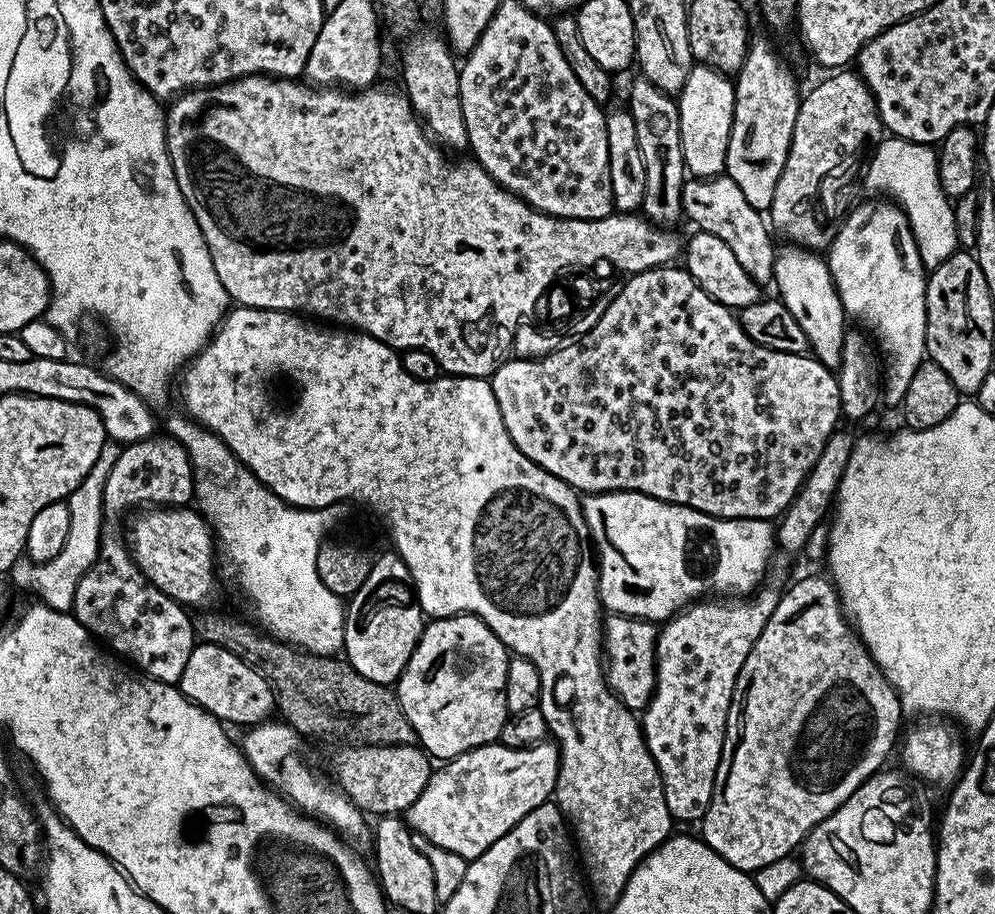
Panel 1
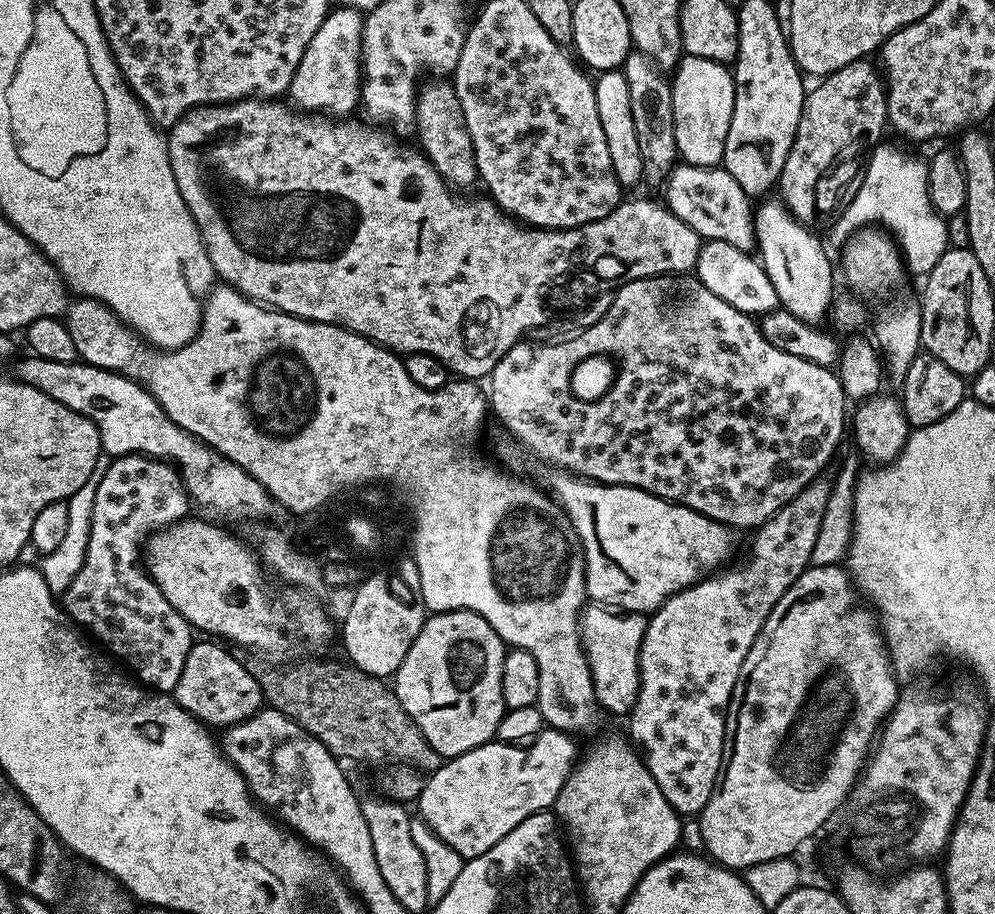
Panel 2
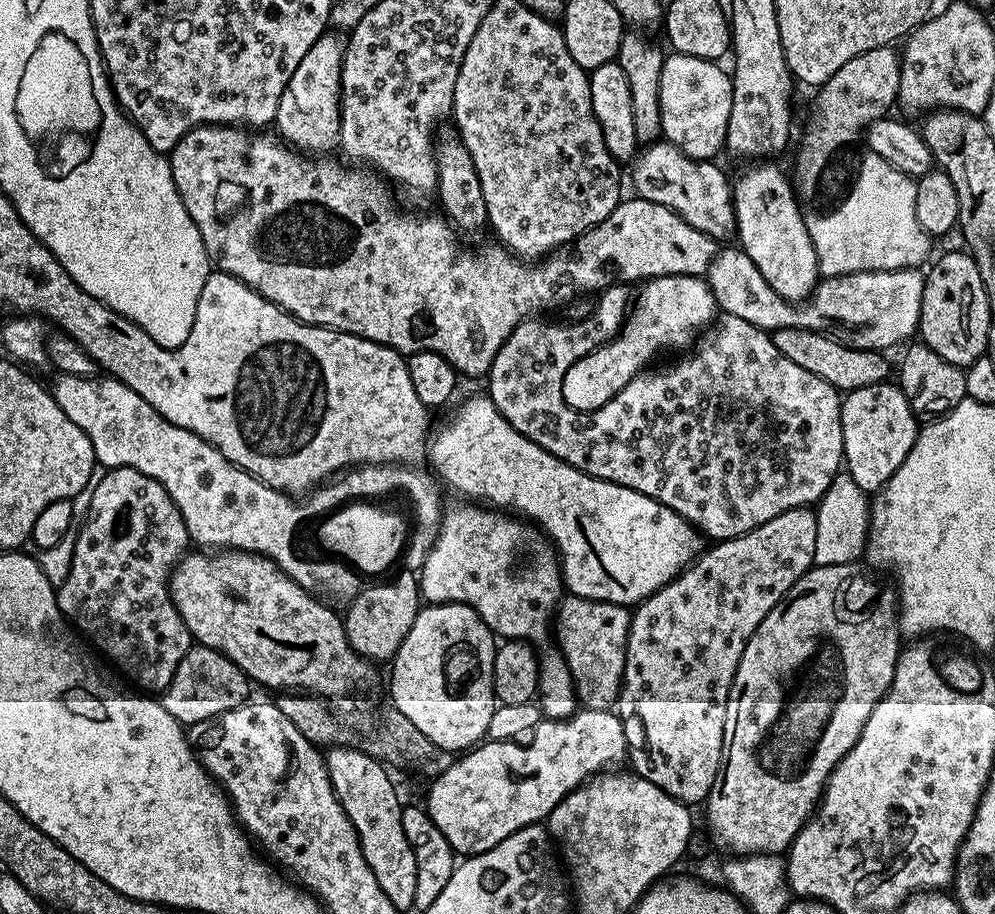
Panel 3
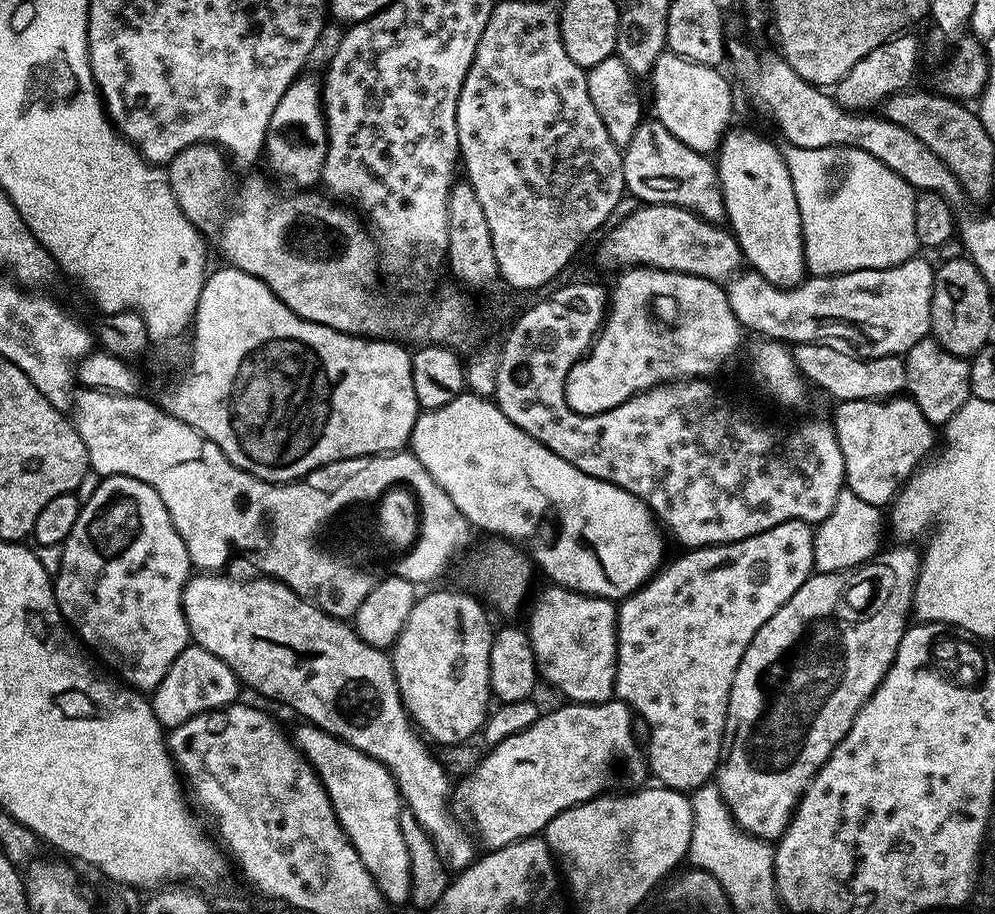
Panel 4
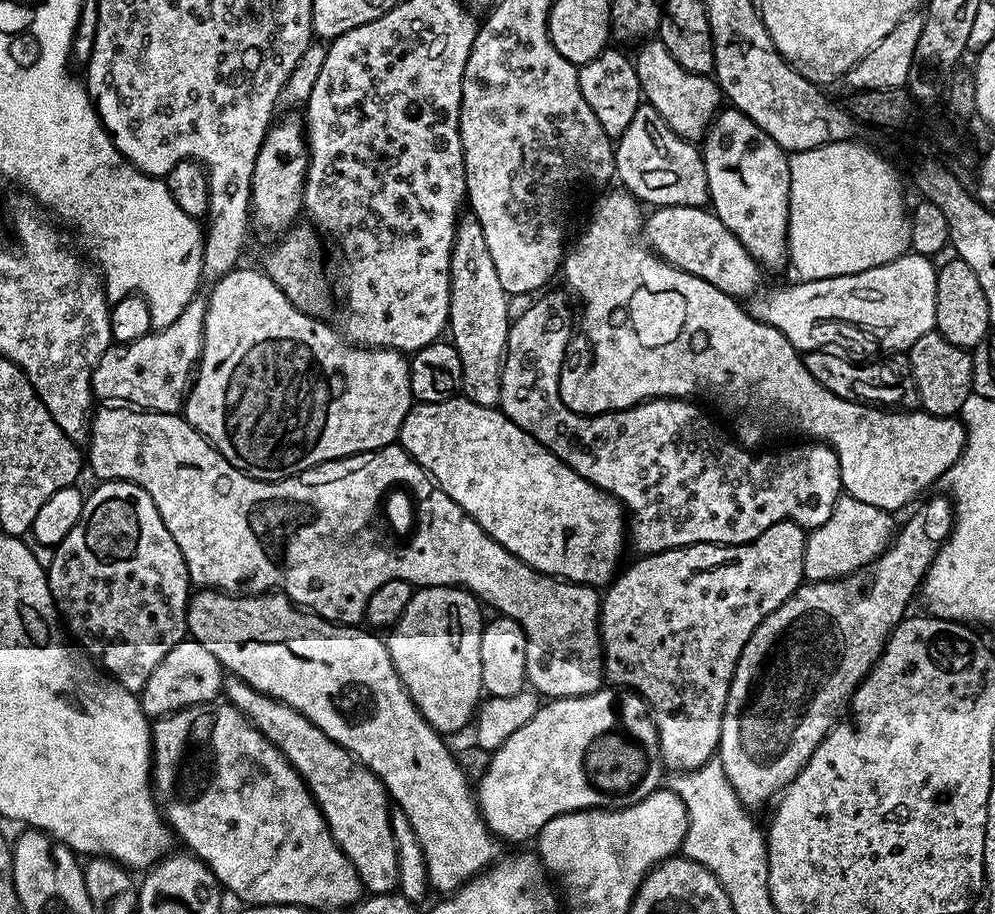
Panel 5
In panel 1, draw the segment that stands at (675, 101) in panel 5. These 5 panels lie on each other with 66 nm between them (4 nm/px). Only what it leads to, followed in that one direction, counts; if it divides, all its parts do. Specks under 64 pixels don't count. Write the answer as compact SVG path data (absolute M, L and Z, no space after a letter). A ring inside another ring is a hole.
M701 63L690 70L686 86L678 93L678 103L684 167L693 177L711 178L724 172L726 146L730 146L730 130L734 122L735 101L736 85L725 73Z

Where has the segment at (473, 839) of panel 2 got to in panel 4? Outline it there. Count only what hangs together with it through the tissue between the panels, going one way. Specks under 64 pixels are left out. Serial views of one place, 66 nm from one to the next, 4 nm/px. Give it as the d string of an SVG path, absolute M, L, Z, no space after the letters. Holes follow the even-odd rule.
M610 698L601 704L564 702L561 705L545 716L544 713L537 715L529 728L506 738L506 742L491 745L481 755L480 765L468 776L459 777L457 784L460 785L457 788L455 785L451 803L470 828L472 823L471 831L479 843L481 840L485 844L485 849L501 848L515 840L543 833L545 826L562 810L601 794L635 790L647 781L644 779L649 779L645 749L641 741L640 744L636 741L636 732L632 729L634 713L623 700Z

